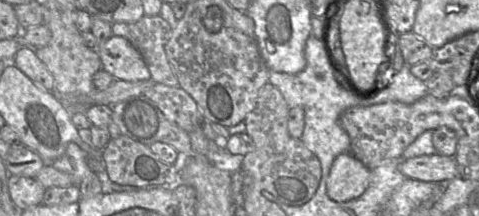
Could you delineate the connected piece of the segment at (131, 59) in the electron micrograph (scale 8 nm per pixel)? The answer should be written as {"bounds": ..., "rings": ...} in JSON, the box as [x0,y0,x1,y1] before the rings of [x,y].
{"bounds":[97,35,151,82],"rings":[[[112,35],[97,50],[102,69],[115,80],[136,82],[151,79],[142,55],[126,38]]]}

